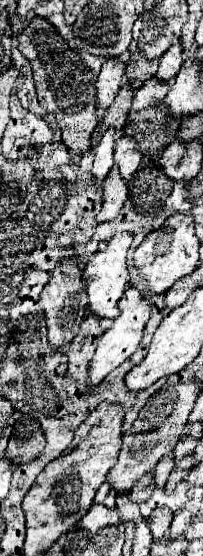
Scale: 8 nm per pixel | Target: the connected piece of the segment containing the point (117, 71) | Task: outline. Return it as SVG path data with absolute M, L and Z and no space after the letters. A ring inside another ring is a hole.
M108 58L102 64L102 70L96 80L96 108L98 110L106 110L112 104L116 92L122 86L122 78L124 78L124 64L118 58Z

